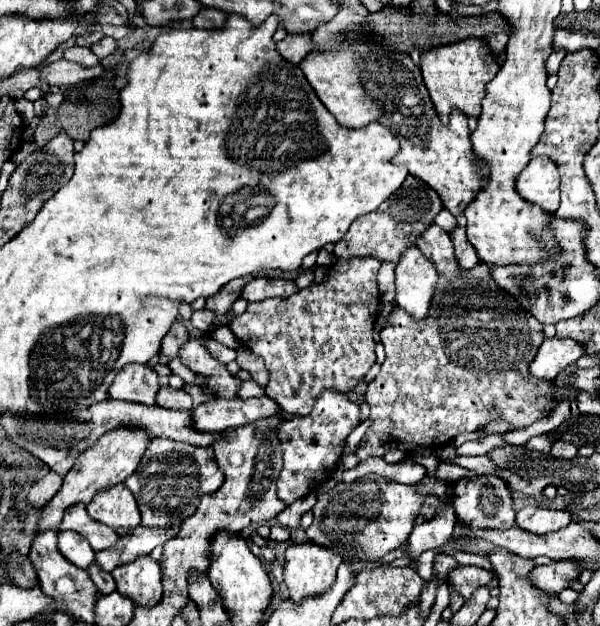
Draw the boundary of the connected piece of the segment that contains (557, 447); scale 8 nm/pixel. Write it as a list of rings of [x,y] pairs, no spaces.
[[[556,441],[552,445],[552,451],[550,451],[552,457],[558,457],[558,459],[570,460],[578,455],[578,448],[568,441]]]

